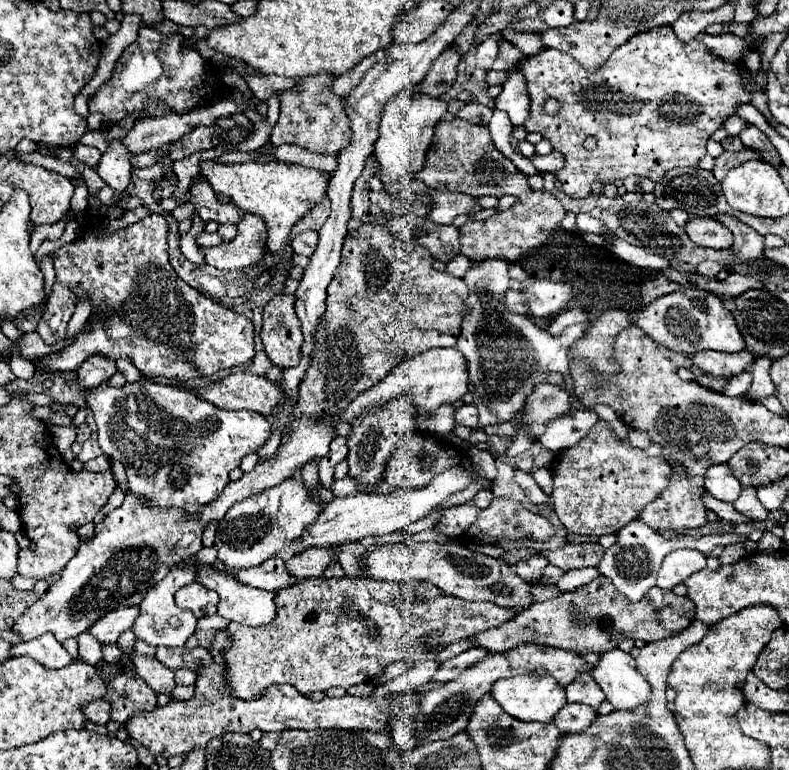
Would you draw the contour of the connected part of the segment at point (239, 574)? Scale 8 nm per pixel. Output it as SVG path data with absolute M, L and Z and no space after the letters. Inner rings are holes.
M274 556L264 560L260 566L248 568L248 570L240 570L240 568L228 568L224 562L216 560L214 562L216 570L224 570L226 574L230 574L232 578L236 578L238 582L246 584L246 586L254 586L254 588L262 588L268 592L276 592L282 588L290 588L294 584L298 584L298 580L286 570L286 564L282 558Z

